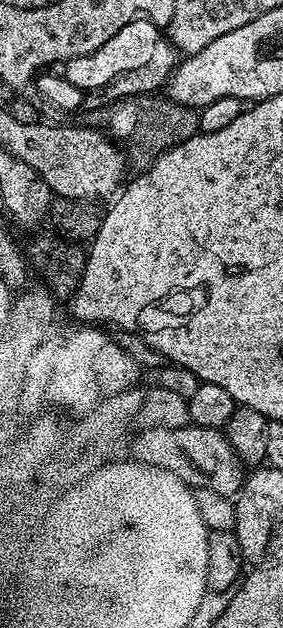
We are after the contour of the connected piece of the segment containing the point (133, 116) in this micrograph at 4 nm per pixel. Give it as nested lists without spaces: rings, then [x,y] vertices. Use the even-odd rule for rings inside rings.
[[[163,94],[126,97],[109,108],[115,113],[115,132],[110,139],[125,153],[130,167],[146,170],[162,152],[193,138],[199,131],[199,112]]]

